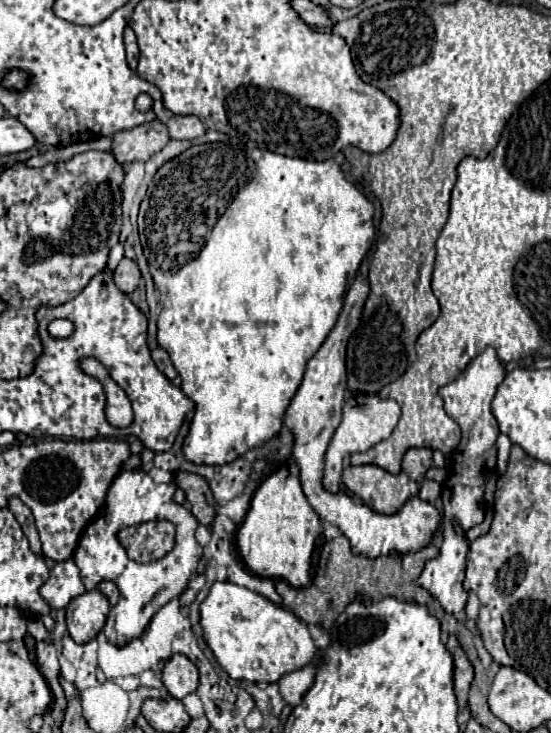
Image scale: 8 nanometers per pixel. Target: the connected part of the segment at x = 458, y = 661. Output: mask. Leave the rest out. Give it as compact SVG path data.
M447 644L449 652L453 654L455 660L455 696L457 696L457 704L459 708L467 706L467 696L471 690L471 682L473 682L473 666L467 660L467 656L463 654L463 648L459 644Z

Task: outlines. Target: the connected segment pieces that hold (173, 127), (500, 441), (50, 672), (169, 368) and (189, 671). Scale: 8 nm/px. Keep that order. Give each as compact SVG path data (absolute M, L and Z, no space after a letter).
M173 116L167 122L169 136L175 140L195 140L205 134L205 126L197 116Z
M500 433L496 443L497 452L499 452L499 474L505 472L505 462L509 460L509 448L511 448L511 442L505 434Z
M37 642L37 666L53 692L55 706L59 706L63 712L65 710L65 696L63 696L63 690L61 690L59 680L57 680L59 678L59 662L57 662L55 646L45 644L45 642Z
M155 348L155 350L151 352L151 356L153 356L153 362L155 362L155 366L159 368L159 372L163 372L171 382L179 382L177 372L175 372L175 368L173 368L173 364L171 364L171 358L169 358L169 354L167 354L163 348Z
M173 654L173 658L165 662L161 680L167 692L177 700L183 700L187 694L199 688L199 672L195 664L187 660L187 656L181 656L181 654Z

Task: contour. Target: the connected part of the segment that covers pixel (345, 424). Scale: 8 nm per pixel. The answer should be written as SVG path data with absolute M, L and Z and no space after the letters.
M355 394L351 400L345 402L343 406L343 420L339 428L335 430L331 438L331 446L327 448L325 454L325 476L323 476L323 486L329 492L339 492L339 482L341 482L341 472L343 472L343 458L353 454L353 452L365 452L377 442L385 440L391 436L393 428L397 426L401 416L401 408L395 400L389 398L379 398L379 394Z

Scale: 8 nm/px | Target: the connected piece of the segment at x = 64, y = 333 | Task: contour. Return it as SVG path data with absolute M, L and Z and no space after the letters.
M59 318L49 324L49 334L55 338L67 338L71 336L71 332L75 332L75 326L67 318Z

